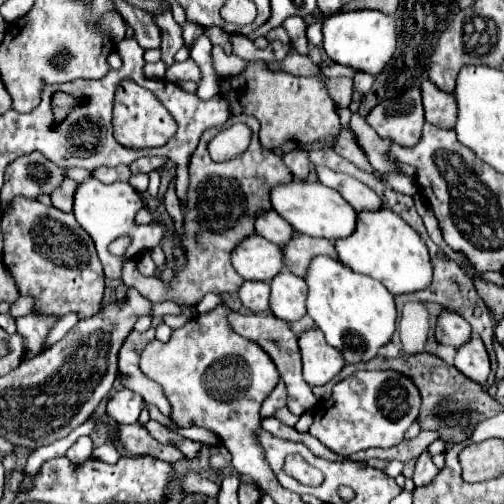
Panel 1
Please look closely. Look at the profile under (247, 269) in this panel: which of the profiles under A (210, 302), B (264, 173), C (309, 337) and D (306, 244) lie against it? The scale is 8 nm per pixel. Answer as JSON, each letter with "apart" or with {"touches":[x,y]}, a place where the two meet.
{"A":"apart","B":{"touches":[230,257]},"C":"apart","D":{"touches":[281,258]}}

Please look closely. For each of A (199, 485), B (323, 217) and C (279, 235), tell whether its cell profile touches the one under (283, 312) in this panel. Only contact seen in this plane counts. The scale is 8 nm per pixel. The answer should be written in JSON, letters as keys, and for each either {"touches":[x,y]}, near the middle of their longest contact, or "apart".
{"A":"apart","B":"apart","C":"apart"}

